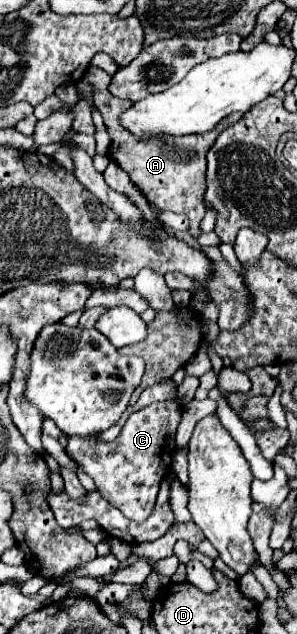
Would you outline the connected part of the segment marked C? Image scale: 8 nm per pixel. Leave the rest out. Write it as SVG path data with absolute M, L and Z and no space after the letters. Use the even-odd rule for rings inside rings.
M169 399L163 403L151 403L141 411L135 411L121 429L121 435L111 443L97 441L97 435L69 437L67 451L79 461L85 473L95 481L97 491L111 501L127 519L145 521L155 507L159 483L171 471L175 451L175 431L181 421L181 407Z

